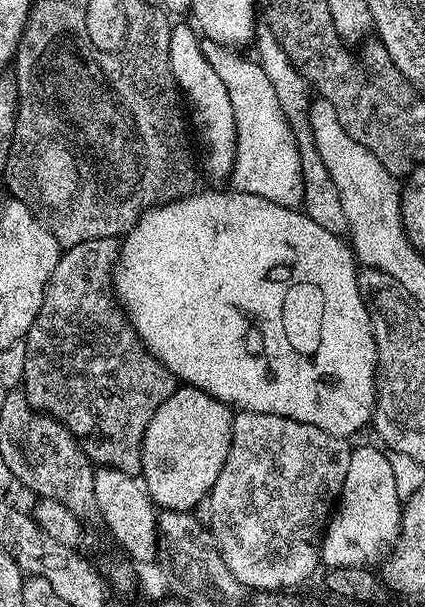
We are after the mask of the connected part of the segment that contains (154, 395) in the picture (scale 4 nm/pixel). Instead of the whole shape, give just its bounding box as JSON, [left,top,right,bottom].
[21,239,180,477]

